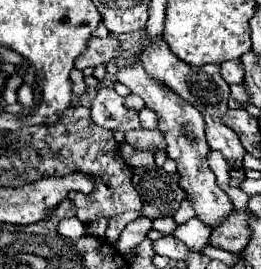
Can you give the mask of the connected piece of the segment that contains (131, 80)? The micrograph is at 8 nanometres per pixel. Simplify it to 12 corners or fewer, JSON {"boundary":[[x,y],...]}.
{"boundary":[[141,64],[115,76],[159,114],[167,156],[197,218],[217,226],[233,212],[207,166],[197,108],[149,78]]}

